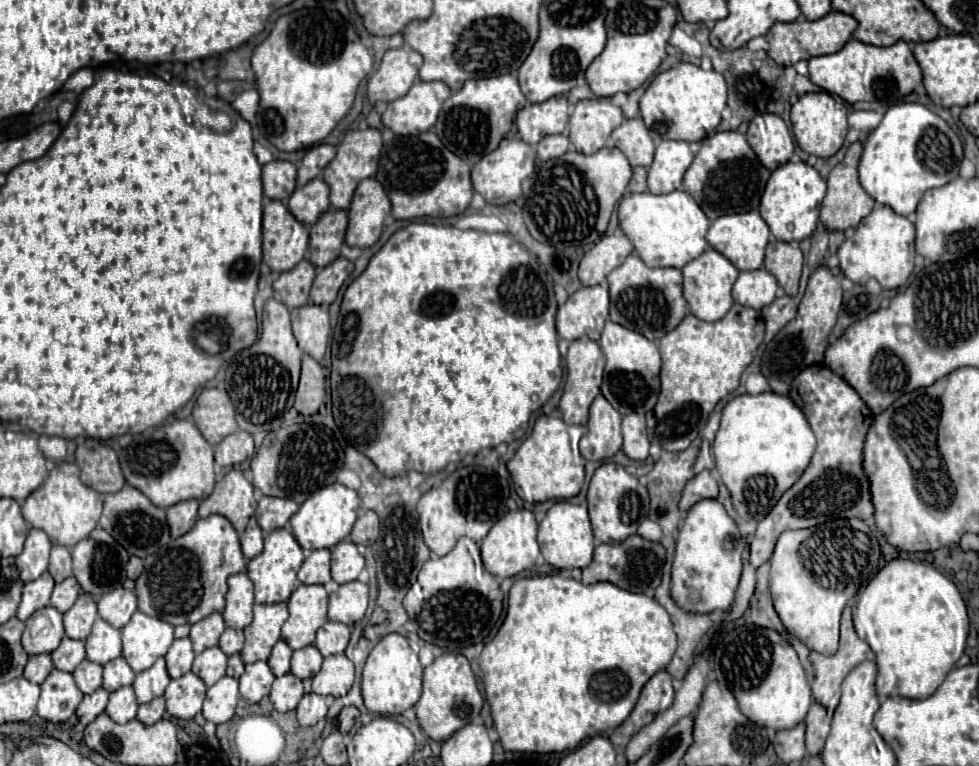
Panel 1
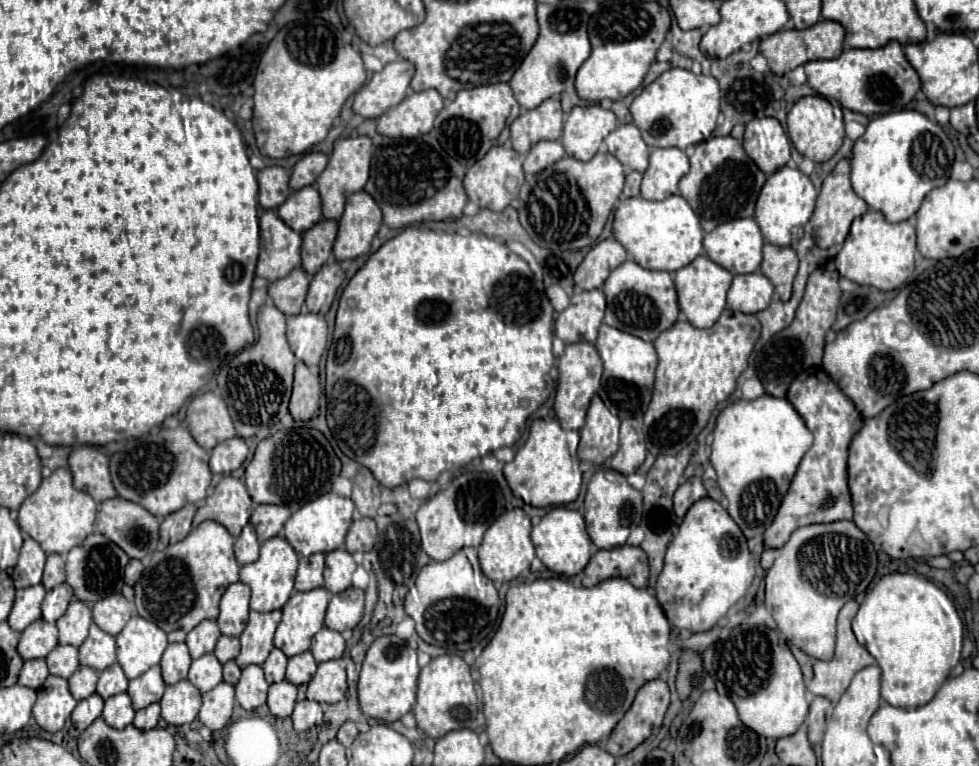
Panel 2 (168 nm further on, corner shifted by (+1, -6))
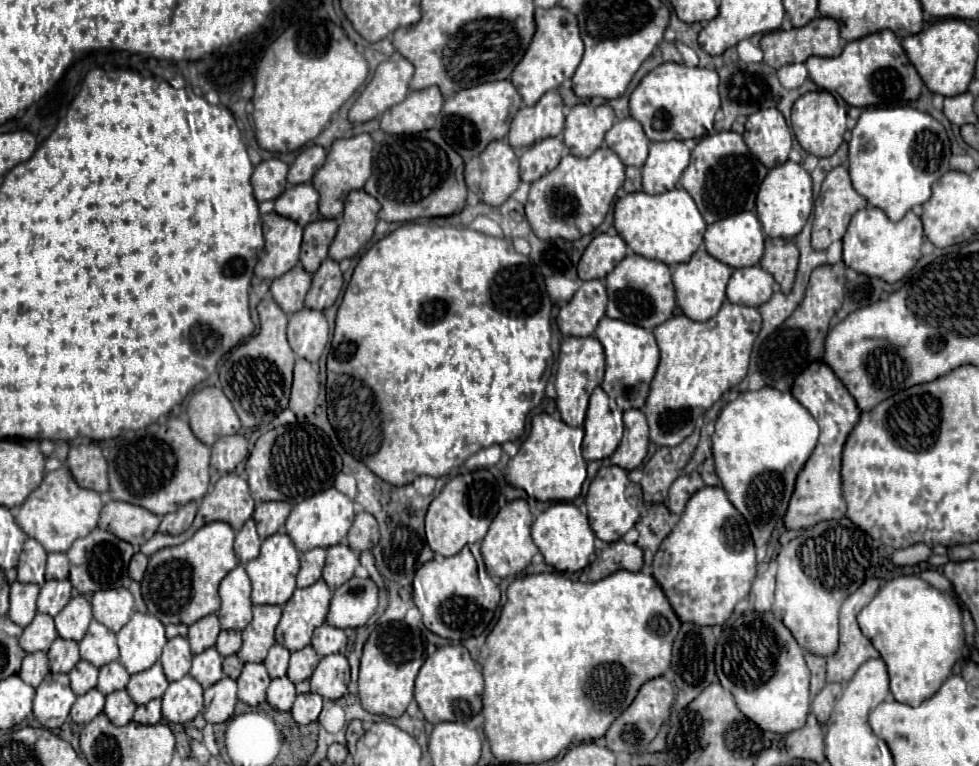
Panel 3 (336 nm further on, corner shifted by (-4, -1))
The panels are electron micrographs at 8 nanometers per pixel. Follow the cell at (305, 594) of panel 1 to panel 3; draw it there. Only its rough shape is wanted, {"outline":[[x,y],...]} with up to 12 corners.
{"outline":[[325,580],[297,588],[283,606],[275,638],[295,652],[329,612]]}

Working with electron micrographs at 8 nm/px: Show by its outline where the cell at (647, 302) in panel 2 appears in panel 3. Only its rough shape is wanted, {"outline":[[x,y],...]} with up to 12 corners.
{"outline":[[635,252],[607,274],[607,316],[647,330],[675,310],[671,268]]}

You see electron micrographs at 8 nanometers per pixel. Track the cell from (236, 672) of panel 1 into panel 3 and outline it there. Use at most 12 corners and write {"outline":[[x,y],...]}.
{"outline":[[237,656],[223,660],[223,672],[237,680],[243,662]]}

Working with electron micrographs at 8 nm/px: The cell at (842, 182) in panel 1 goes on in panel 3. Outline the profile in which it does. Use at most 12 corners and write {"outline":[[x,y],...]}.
{"outline":[[845,166],[827,172],[815,212],[813,248],[841,240],[867,206]]}

